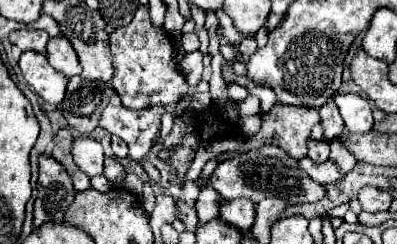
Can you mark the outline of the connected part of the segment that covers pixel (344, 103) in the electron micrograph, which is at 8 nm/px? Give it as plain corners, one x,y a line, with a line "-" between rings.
337,93
335,103
341,111
341,117
349,133
367,133
373,129
371,105
365,97
355,93

